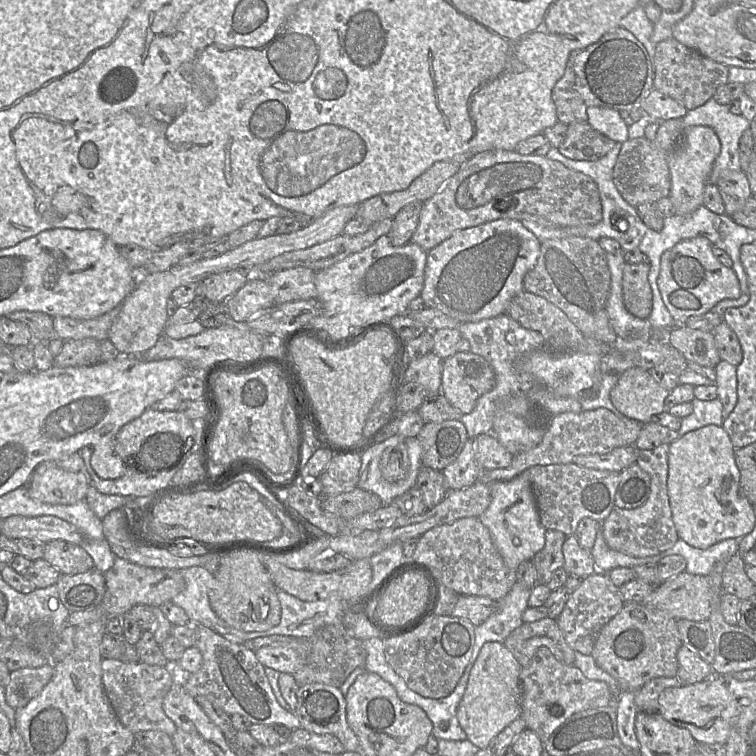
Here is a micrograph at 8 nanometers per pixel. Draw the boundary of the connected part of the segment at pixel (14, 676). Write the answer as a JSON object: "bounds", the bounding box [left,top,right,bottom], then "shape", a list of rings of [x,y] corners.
{"bounds":[5,662,54,709],"shape":[[[48,662],[38,668],[20,668],[10,672],[5,698],[14,709],[24,707],[38,696],[53,677],[54,665]]]}

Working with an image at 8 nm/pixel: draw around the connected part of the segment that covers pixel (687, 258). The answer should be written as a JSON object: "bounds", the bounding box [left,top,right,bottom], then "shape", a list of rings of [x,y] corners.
{"bounds":[658,237,742,326],"shape":[[[695,237],[680,241],[661,256],[658,287],[675,326],[683,326],[691,316],[704,315],[724,299],[738,299],[742,293],[739,280],[732,268],[722,265],[714,256],[712,243],[704,237]]]}

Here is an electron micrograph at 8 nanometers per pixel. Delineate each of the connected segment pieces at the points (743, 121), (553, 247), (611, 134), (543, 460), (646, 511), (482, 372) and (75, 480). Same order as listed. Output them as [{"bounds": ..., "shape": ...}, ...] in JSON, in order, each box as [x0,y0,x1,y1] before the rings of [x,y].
[{"bounds":[682,99,750,185],"shape":[[[710,99],[693,110],[687,110],[682,121],[684,129],[692,126],[710,127],[720,141],[720,153],[709,176],[709,184],[715,185],[724,171],[741,170],[739,141],[742,133],[750,126],[750,121],[743,115],[734,115],[726,105]]]},{"bounds":[523,236,617,344],"shape":[[[569,236],[541,242],[537,263],[525,275],[523,286],[525,291],[541,296],[561,309],[587,339],[605,344],[616,341],[617,335],[606,311],[611,275],[606,252],[598,241]]]},{"bounds":[586,106,628,143],"shape":[[[591,106],[586,112],[587,122],[594,130],[616,143],[628,140],[628,127],[620,117],[619,111]]]},{"bounds":[477,408,643,482],"shape":[[[606,408],[580,411],[579,413],[564,412],[555,415],[542,439],[534,448],[514,455],[507,468],[483,471],[477,482],[510,481],[530,467],[537,465],[568,464],[578,455],[606,454],[615,448],[635,445],[643,424],[639,421],[618,417]]]},{"bounds":[602,444,679,558],"shape":[[[662,444],[651,450],[639,451],[636,464],[650,476],[650,495],[641,507],[635,509],[614,507],[602,522],[603,536],[611,549],[632,557],[644,558],[672,548],[679,539],[672,519],[667,488],[669,445]]]},{"bounds":[441,352,495,414],"shape":[[[456,352],[443,360],[441,392],[462,414],[470,413],[479,397],[491,391],[495,385],[495,373],[482,356]]]},{"bounds":[28,462,87,505],"shape":[[[55,462],[40,464],[28,484],[32,499],[52,505],[76,504],[85,499],[87,489],[84,476],[61,469]]]}]

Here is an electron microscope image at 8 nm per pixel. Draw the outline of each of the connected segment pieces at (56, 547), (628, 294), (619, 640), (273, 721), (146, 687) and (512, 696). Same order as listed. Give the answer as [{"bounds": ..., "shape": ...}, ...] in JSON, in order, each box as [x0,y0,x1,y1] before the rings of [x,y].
[{"bounds":[43,540,94,575],"shape":[[[64,540],[46,543],[43,558],[66,575],[81,574],[94,567],[93,559],[80,545]]]},{"bounds":[622,262,652,319],"shape":[[[647,262],[623,267],[622,296],[627,311],[640,319],[647,319],[652,311],[652,290],[648,281]]]},{"bounds":[591,602,682,691],"shape":[[[628,602],[603,626],[591,655],[598,667],[617,680],[622,691],[637,691],[653,678],[676,676],[677,651],[682,645],[677,619],[642,603]]]},{"bounds":[183,625,301,730],"shape":[[[203,625],[196,626],[195,646],[202,654],[202,665],[196,673],[183,676],[183,686],[194,699],[206,697],[213,705],[219,706],[228,715],[239,714],[252,724],[284,725],[291,730],[301,727],[301,723],[293,711],[284,709],[277,701],[272,687],[265,674],[265,667],[257,660],[255,652],[243,644],[231,642]]]},{"bounds":[101,658,179,737],"shape":[[[105,658],[101,662],[101,667],[102,683],[106,696],[123,726],[133,733],[147,730],[158,730],[171,737],[173,736],[177,727],[175,723],[165,714],[163,710],[163,700],[173,683],[179,679],[179,674],[170,668],[170,663],[168,661],[165,667],[161,667],[148,665],[141,663],[140,661],[138,663],[125,663],[116,659]]]},{"bounds":[457,642,522,749],"shape":[[[486,642],[472,667],[463,697],[457,708],[457,719],[467,739],[485,749],[505,727],[521,714],[522,666],[500,642]]]}]

